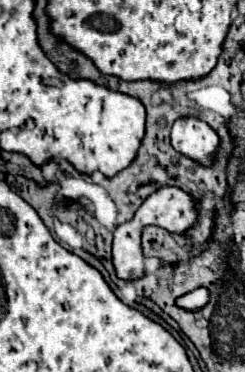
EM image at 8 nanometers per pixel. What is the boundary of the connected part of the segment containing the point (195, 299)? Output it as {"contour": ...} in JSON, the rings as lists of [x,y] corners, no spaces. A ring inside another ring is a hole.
{"contour":[[[201,287],[178,297],[175,304],[180,309],[190,309],[190,313],[196,313],[198,309],[204,309],[208,305],[208,301],[210,301],[210,293],[207,288]]]}

